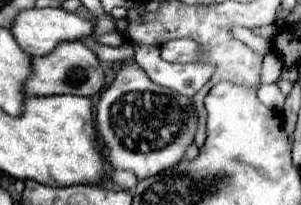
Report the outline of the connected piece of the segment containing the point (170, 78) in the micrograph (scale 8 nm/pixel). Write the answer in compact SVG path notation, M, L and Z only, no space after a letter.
M131 42L135 50L137 64L147 72L147 76L165 88L171 88L179 94L193 96L199 88L213 76L213 64L169 64L159 54L159 46L147 46Z

